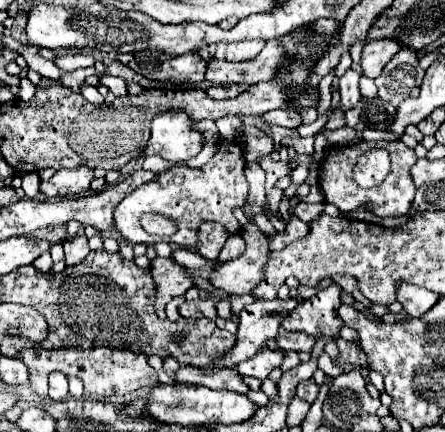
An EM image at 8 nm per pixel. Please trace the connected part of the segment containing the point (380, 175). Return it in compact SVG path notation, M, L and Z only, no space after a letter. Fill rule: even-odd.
M372 148L364 152L354 168L354 178L360 186L370 188L382 184L390 172L390 156L382 148Z

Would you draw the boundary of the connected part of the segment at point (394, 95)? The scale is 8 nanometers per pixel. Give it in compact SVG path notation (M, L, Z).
M404 48L386 64L382 74L374 82L378 88L378 96L398 108L402 100L416 98L420 94L422 78L424 70L418 64L416 52Z

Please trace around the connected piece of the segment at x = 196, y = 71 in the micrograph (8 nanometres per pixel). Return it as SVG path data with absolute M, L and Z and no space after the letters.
M134 52L120 54L118 60L148 80L190 84L190 88L198 88L206 74L206 62L194 52L184 56L162 56L162 52Z

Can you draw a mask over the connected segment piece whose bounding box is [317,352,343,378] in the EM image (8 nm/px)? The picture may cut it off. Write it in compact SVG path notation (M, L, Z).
M325 352L319 357L317 366L326 375L331 376L332 378L336 378L336 376L340 376L340 374L343 374L340 368L334 366L330 356Z

